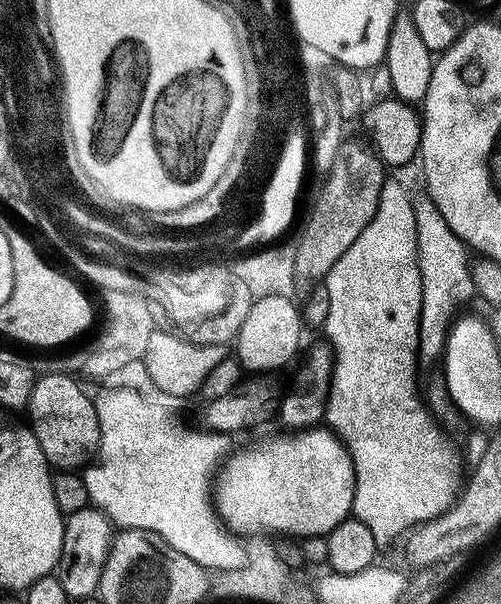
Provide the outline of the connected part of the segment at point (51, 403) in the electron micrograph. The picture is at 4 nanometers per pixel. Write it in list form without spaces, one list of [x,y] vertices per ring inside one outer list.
[[[46,373],[35,380],[30,395],[28,427],[34,433],[46,462],[58,471],[78,471],[98,449],[101,438],[94,398],[86,394],[66,373]]]

